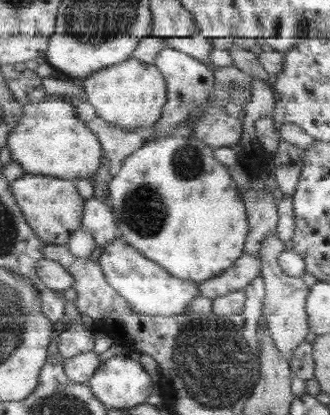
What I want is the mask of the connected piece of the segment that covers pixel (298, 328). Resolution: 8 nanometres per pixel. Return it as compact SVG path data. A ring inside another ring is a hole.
M278 230L274 231L270 237L266 237L260 249L262 261L262 276L265 280L265 303L263 308L263 320L267 322L267 327L271 331L272 338L275 339L276 346L279 347L283 355L291 359L294 351L306 342L306 336L310 334L310 318L307 315L307 300L311 293L311 287L304 283L302 277L293 277L280 266L279 256L287 249L284 241L280 241Z

